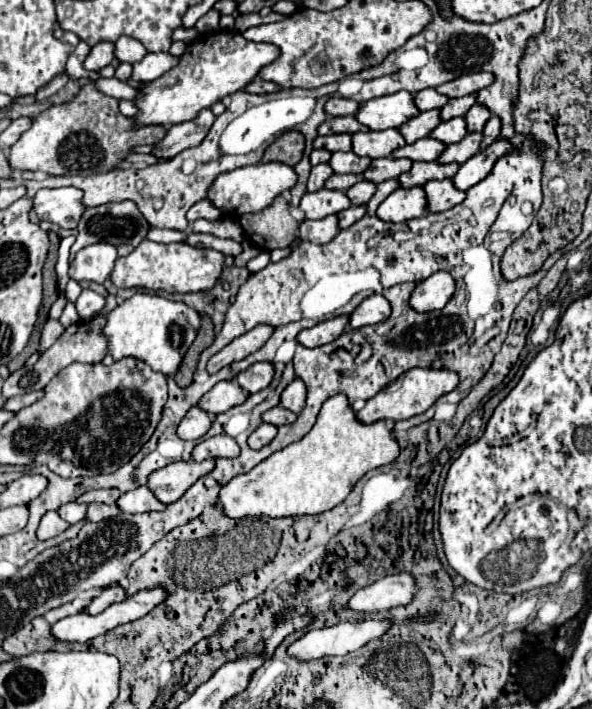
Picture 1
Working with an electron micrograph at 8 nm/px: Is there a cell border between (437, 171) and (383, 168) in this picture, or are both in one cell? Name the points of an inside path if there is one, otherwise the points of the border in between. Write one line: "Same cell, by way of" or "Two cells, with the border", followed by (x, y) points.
Two cells, with the border (397, 180), (399, 178), (399, 175), (402, 175), (403, 173), (406, 173), (407, 171), (411, 170), (412, 162)

